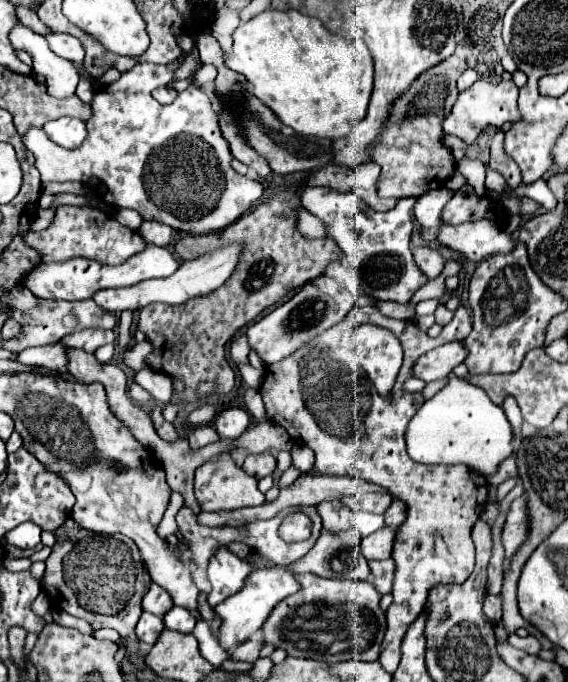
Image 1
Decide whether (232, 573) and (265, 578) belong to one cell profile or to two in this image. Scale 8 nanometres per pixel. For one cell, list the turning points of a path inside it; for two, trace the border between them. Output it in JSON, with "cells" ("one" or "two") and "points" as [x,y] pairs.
{"cells":"two","points":[[214,608],[222,603],[222,601],[228,599],[228,597],[238,594],[238,591],[244,588],[246,579],[251,572]]}

